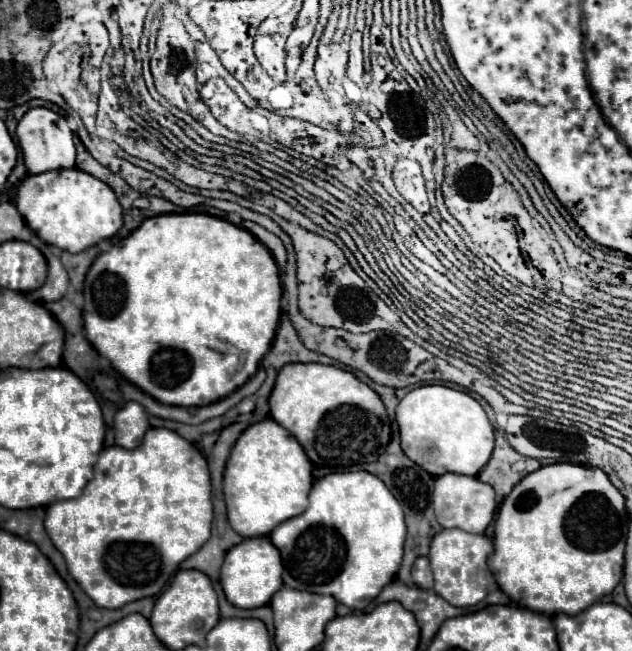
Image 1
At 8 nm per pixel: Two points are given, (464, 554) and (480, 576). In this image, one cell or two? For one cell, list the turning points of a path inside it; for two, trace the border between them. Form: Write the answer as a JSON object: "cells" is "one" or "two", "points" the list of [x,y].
{"cells":"one","points":[[469,566]]}

